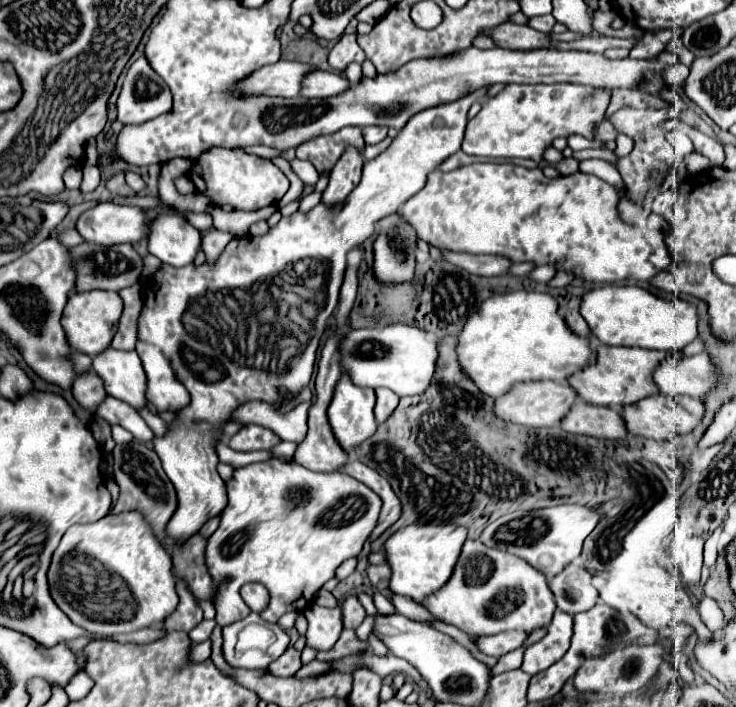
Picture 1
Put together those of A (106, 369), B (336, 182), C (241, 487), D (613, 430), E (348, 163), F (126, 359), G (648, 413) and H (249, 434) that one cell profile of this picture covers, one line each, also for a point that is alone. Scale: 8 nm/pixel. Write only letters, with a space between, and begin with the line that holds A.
A F
B E
C
D
G
H

